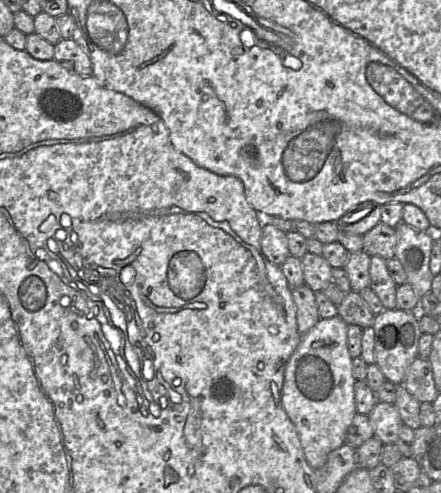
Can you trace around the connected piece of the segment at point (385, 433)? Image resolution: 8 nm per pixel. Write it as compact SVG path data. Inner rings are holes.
M378 401L368 416L374 428L374 436L383 445L396 444L400 429L403 425L396 406Z

